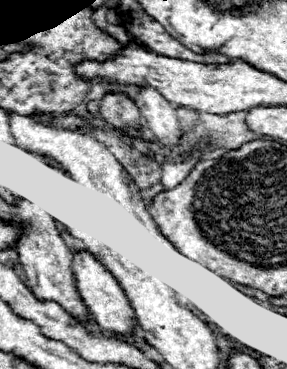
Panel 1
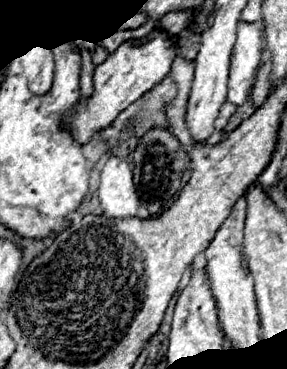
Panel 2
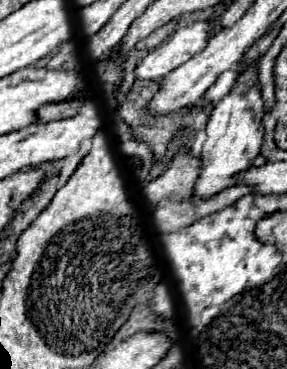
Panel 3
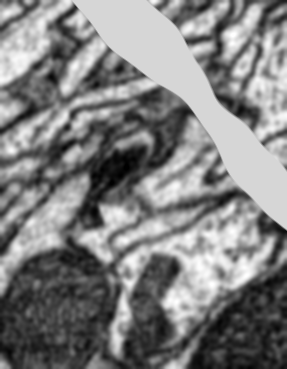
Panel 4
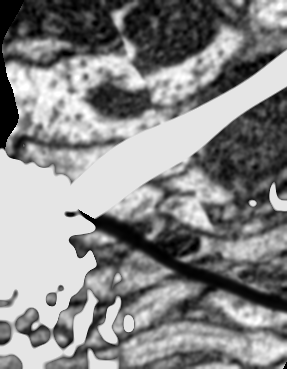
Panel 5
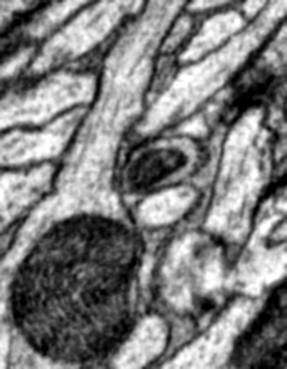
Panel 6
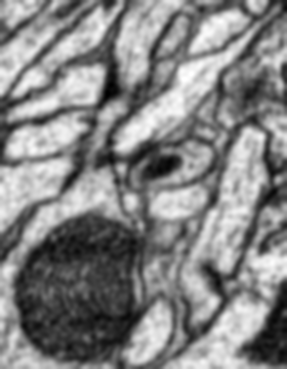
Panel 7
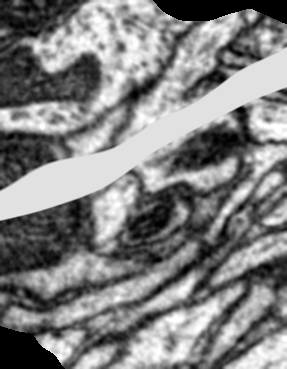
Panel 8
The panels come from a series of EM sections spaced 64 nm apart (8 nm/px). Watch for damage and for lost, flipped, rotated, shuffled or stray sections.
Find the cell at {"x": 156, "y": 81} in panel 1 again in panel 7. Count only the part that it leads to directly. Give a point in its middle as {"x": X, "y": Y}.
{"x": 227, "y": 227}

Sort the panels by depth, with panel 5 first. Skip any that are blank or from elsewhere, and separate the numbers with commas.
5, 8, 4, 3, 2, 6, 7, 1

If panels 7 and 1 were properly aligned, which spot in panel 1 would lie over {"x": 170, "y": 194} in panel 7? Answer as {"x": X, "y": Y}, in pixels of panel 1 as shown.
{"x": 157, "y": 136}

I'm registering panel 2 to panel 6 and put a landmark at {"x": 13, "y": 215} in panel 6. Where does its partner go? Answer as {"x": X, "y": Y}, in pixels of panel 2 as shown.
{"x": 175, "y": 314}

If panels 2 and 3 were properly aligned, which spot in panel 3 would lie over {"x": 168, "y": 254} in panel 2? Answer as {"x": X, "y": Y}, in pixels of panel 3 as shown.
{"x": 94, "y": 186}

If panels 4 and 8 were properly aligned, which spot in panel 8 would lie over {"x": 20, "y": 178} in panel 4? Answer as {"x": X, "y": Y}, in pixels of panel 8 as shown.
{"x": 135, "y": 314}

